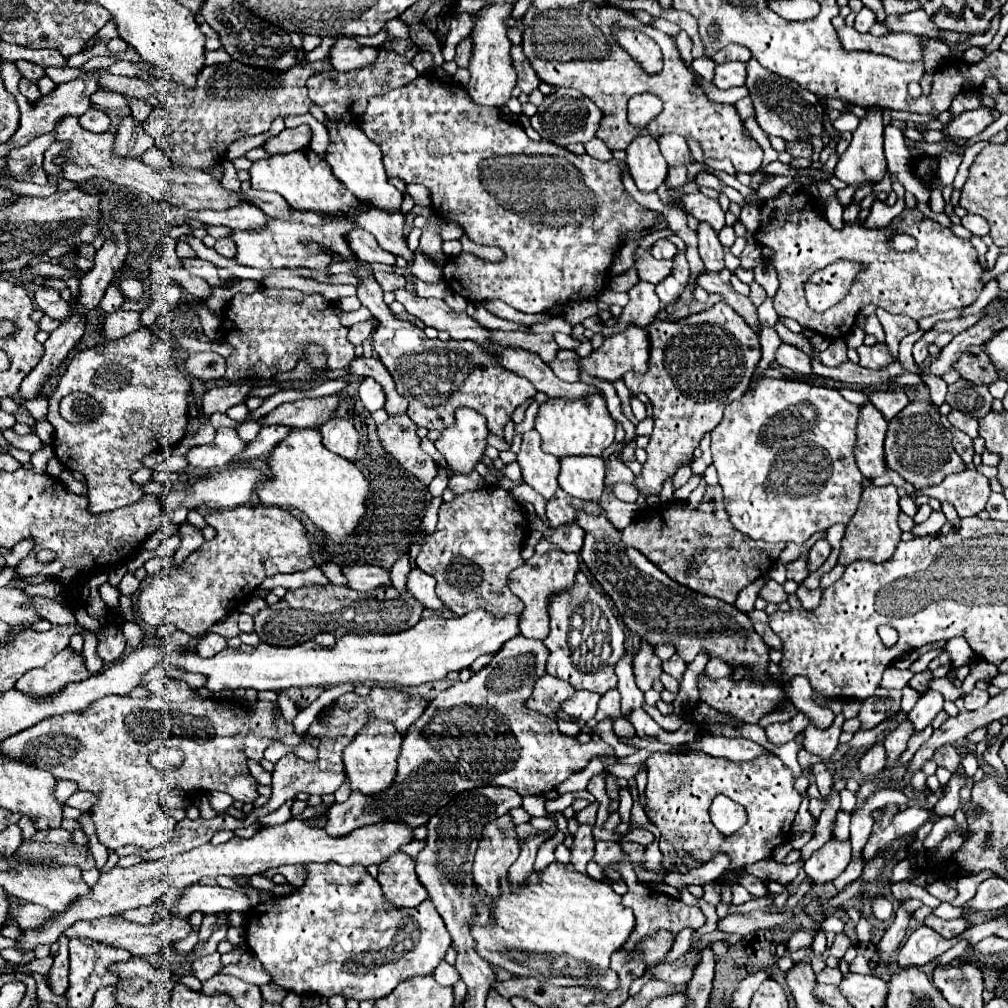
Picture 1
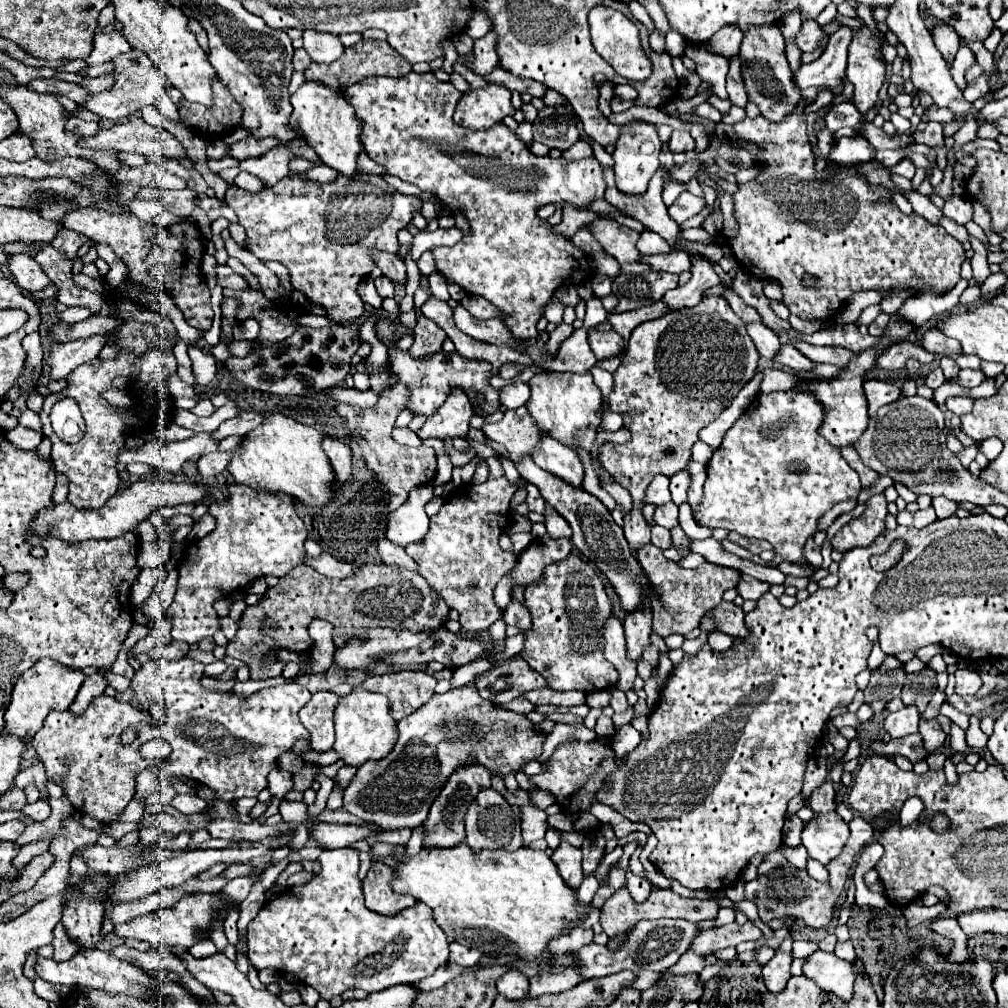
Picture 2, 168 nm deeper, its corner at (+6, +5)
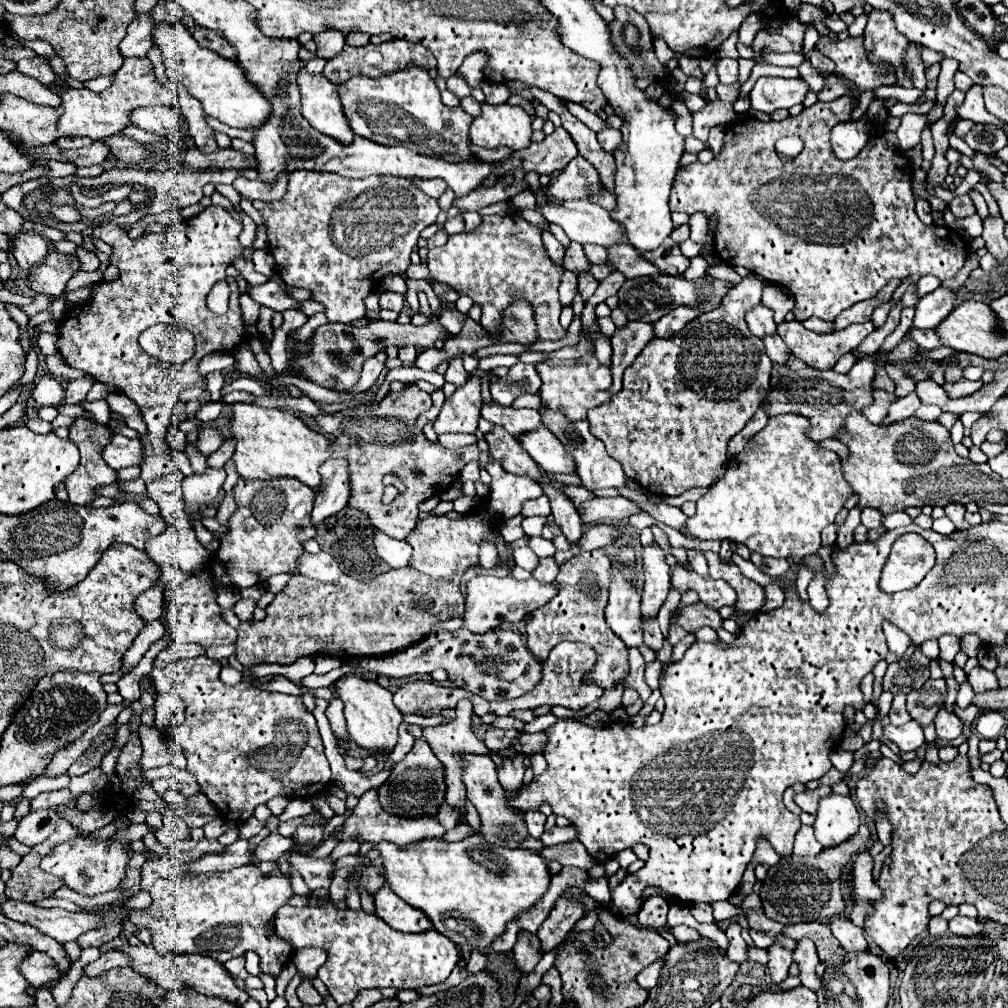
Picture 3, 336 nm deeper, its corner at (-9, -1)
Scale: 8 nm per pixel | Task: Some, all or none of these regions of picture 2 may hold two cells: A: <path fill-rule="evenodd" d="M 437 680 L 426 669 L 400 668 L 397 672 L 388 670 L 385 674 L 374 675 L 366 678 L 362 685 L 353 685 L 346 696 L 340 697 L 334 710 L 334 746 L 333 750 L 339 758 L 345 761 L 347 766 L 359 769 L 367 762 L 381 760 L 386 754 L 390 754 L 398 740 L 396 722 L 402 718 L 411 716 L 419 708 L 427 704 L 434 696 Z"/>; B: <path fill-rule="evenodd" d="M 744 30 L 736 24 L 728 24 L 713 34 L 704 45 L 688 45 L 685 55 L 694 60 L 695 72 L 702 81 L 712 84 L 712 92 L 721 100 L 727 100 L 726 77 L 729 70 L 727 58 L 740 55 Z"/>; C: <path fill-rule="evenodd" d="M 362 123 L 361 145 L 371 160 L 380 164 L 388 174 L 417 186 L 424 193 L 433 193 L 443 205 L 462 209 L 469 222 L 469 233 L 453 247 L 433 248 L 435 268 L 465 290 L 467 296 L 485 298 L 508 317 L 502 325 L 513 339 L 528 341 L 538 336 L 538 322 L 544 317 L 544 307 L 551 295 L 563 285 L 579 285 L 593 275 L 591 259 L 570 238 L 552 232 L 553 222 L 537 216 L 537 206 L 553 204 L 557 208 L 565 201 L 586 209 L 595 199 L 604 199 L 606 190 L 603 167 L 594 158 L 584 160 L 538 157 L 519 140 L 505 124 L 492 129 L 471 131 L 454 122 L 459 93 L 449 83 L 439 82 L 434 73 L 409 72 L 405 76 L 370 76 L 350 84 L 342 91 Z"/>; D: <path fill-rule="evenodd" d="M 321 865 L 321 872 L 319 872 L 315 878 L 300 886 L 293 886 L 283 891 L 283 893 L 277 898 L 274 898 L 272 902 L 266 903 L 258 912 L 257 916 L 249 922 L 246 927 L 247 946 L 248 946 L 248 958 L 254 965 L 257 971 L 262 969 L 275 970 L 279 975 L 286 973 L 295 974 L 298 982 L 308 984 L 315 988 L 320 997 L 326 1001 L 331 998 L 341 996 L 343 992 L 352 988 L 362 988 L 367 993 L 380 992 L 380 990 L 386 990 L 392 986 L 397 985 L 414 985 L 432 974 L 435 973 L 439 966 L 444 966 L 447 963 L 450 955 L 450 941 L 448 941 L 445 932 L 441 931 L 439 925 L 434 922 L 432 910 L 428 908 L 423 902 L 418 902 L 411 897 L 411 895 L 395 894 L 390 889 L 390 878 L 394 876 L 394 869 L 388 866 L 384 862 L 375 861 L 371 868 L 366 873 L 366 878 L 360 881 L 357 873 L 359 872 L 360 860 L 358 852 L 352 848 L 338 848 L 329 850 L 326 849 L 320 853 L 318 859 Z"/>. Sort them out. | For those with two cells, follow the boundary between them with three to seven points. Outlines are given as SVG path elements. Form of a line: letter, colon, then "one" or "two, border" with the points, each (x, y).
A: two, border (362, 686), (372, 691), (380, 692), (388, 699), (390, 715), (396, 721)
B: two, border (703, 45), (710, 51), (723, 55), (726, 58)
C: one
D: two, border (362, 881), (361, 893), (363, 903), (373, 911), (383, 915), (393, 915), (416, 903)

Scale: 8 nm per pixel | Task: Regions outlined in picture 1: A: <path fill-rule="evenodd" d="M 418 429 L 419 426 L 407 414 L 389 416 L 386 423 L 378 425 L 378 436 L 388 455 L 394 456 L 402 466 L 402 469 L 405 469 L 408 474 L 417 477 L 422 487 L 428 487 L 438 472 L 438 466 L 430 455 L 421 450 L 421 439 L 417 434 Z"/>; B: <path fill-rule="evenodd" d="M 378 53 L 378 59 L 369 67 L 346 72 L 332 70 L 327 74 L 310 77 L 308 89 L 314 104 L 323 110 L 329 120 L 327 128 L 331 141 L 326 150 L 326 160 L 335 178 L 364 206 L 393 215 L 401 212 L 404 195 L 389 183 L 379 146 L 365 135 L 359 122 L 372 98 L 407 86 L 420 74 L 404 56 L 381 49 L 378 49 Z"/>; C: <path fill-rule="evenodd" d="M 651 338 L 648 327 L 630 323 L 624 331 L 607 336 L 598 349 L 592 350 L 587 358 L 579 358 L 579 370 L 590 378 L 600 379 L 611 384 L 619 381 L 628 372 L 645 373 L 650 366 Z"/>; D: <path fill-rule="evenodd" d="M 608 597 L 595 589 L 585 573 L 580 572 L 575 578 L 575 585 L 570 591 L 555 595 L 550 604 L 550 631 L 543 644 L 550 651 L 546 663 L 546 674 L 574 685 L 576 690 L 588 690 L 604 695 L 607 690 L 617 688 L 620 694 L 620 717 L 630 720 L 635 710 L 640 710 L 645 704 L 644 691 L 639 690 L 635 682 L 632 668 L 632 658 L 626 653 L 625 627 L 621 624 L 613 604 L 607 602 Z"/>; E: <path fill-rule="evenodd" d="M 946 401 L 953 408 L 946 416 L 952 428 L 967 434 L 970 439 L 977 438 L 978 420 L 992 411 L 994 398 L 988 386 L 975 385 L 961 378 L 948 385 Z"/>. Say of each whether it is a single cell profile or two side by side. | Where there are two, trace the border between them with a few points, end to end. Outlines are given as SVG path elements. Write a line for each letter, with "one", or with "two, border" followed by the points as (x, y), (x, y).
A: one
B: two, border (329, 121), (344, 123), (358, 123)
C: one
D: two, border (626, 654), (613, 668), (617, 679), (617, 687)
E: two, border (953, 409), (968, 414), (977, 420)

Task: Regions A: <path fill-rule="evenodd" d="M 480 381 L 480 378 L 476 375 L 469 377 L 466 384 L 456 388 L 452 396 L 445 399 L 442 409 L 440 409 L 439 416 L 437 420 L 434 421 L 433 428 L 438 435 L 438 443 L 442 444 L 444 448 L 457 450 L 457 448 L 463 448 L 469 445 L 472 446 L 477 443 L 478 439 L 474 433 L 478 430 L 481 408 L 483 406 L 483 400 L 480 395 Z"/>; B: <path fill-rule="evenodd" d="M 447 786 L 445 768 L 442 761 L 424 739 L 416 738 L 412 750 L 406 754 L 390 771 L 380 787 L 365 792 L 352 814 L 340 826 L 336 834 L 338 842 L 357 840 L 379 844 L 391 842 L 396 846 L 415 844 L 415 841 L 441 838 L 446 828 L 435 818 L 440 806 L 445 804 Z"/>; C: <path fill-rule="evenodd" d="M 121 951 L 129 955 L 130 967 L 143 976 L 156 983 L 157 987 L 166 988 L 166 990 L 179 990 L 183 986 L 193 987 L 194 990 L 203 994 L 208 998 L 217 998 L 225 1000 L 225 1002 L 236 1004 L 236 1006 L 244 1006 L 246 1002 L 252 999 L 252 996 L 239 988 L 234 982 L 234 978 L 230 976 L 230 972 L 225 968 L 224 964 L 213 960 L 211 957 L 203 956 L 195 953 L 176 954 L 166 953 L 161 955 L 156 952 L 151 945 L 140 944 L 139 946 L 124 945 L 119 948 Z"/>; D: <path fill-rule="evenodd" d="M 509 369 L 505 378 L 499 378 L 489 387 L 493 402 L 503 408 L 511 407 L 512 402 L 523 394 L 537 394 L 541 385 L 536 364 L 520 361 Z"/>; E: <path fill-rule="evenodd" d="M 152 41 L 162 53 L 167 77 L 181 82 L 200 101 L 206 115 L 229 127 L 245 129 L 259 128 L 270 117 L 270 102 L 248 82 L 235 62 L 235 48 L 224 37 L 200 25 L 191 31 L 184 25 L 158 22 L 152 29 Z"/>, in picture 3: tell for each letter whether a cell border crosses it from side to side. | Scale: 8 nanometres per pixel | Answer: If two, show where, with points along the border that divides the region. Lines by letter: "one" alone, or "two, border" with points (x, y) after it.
A: two, border (473, 434), (462, 431), (445, 431), (438, 435)
B: two, border (377, 788), (379, 805), (388, 813), (412, 818), (423, 815), (434, 817)
C: one
D: one
E: two, border (193, 31), (192, 36), (202, 46), (224, 57), (234, 59)

